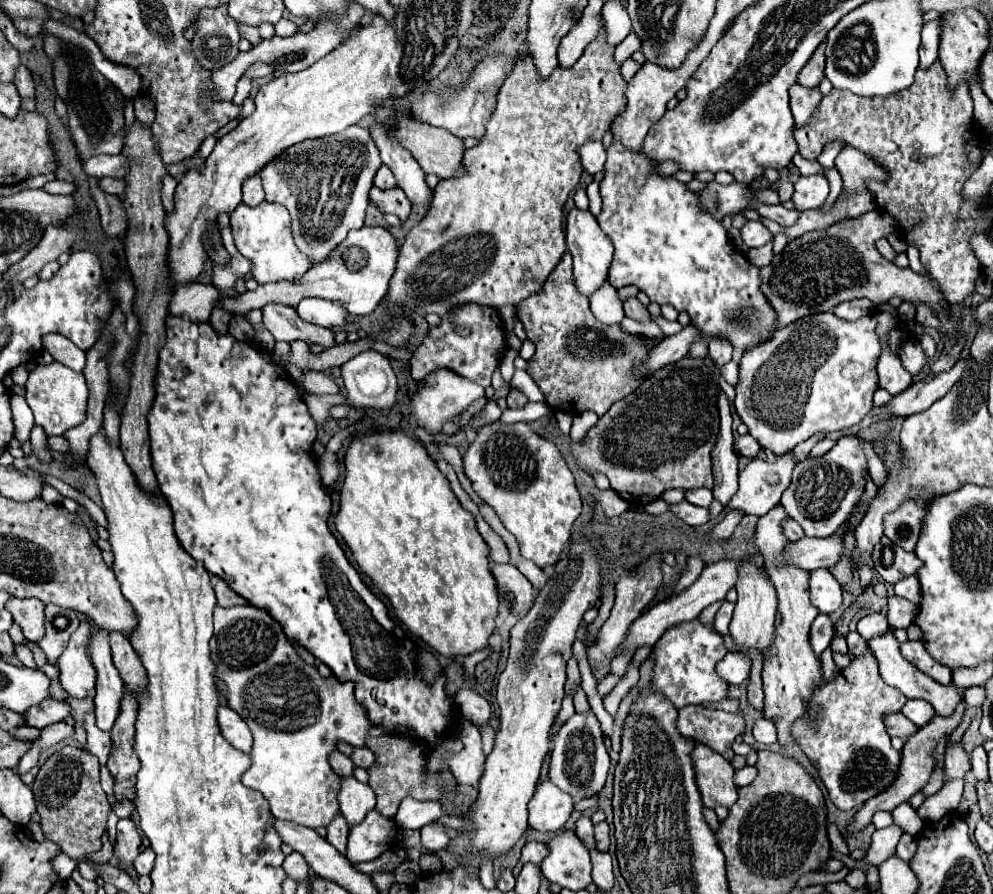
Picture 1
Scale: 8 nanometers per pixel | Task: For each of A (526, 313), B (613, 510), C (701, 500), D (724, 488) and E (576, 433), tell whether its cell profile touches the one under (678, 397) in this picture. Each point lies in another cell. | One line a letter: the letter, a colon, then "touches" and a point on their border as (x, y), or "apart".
A: touches (622, 398)
B: touches (621, 496)
C: touches (699, 487)
D: touches (715, 440)
E: touches (586, 432)

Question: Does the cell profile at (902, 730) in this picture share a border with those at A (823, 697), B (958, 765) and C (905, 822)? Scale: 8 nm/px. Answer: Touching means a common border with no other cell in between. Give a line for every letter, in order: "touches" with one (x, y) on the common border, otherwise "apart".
A: touches (884, 724)
B: apart
C: apart

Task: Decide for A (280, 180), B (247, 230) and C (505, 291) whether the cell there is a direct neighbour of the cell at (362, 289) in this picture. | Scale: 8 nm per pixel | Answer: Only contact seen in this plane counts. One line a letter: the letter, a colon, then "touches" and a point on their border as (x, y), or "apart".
A: touches (338, 244)
B: touches (287, 279)
C: touches (392, 274)

